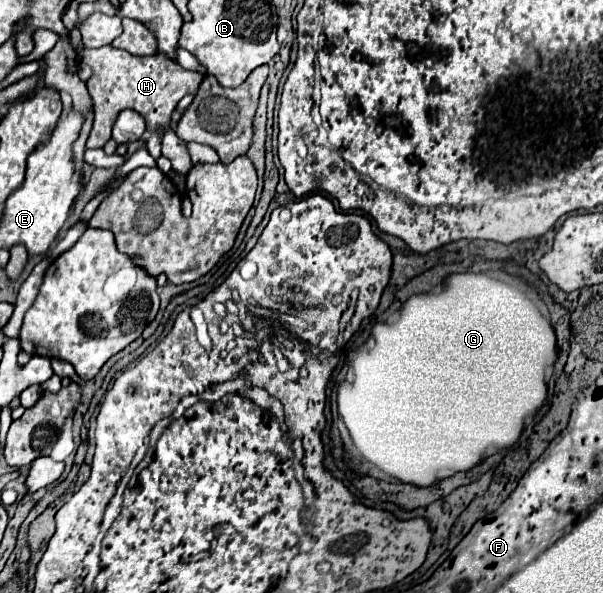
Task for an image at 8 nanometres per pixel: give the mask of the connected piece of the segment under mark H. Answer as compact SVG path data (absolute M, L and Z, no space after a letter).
M102 46L102 48L84 48L80 52L80 60L86 62L92 68L92 76L88 84L88 92L94 100L94 126L92 132L88 136L86 148L102 148L110 138L112 138L112 126L118 118L118 114L126 108L134 108L136 112L140 112L146 120L146 128L150 134L154 134L156 130L164 130L162 134L162 156L166 156L172 162L172 168L176 172L188 174L188 170L192 168L192 160L186 152L184 142L176 136L174 128L170 126L172 120L172 112L176 108L176 104L186 96L186 94L196 94L198 86L204 78L204 74L194 72L194 70L186 70L182 68L176 60L166 58L166 54L156 52L152 56L130 56L126 50L114 48L110 46Z

